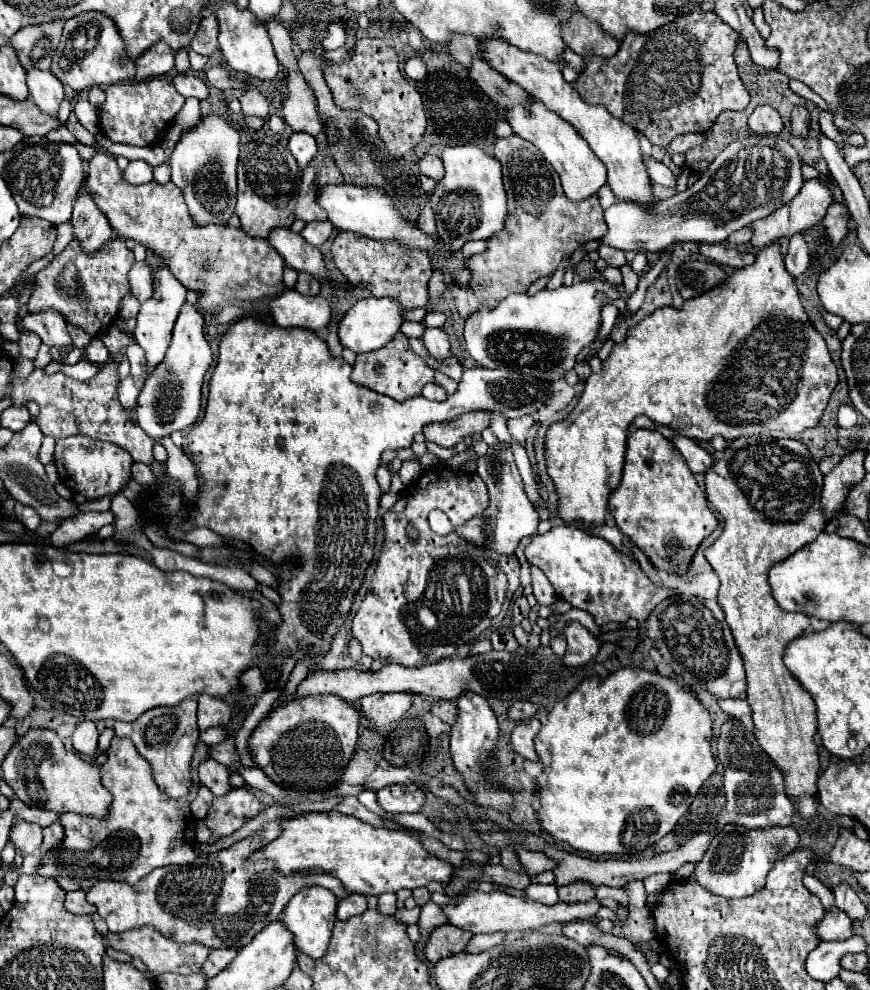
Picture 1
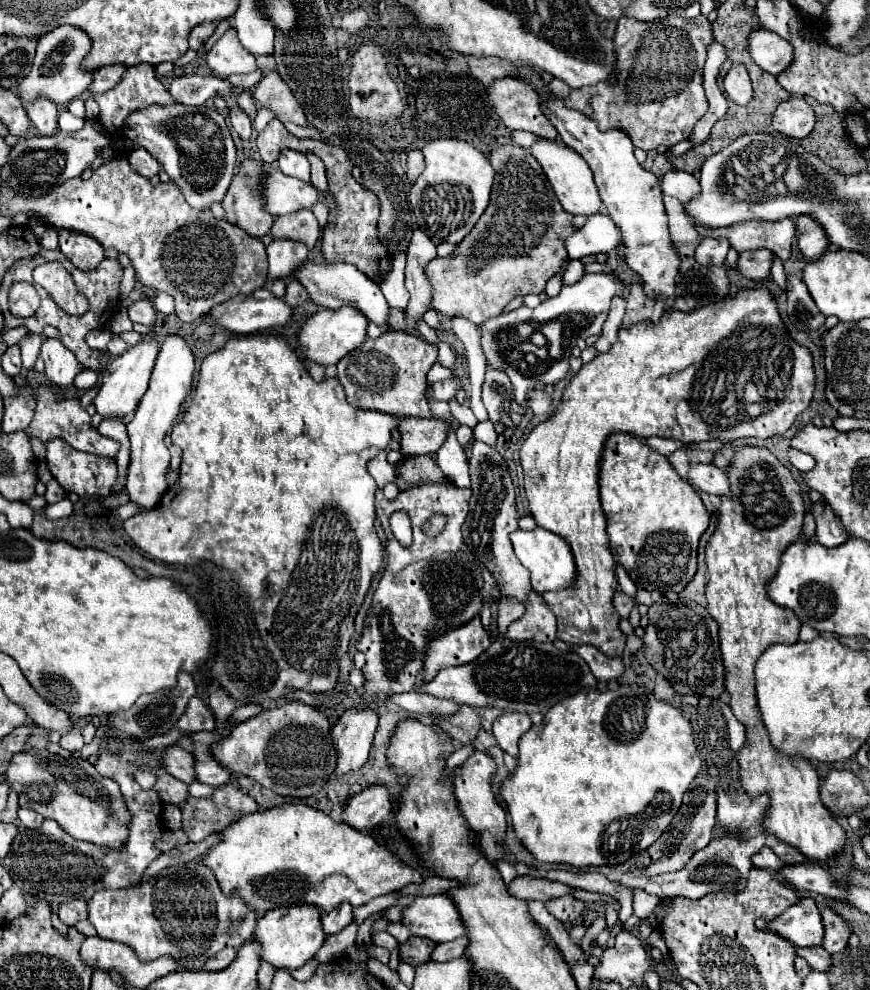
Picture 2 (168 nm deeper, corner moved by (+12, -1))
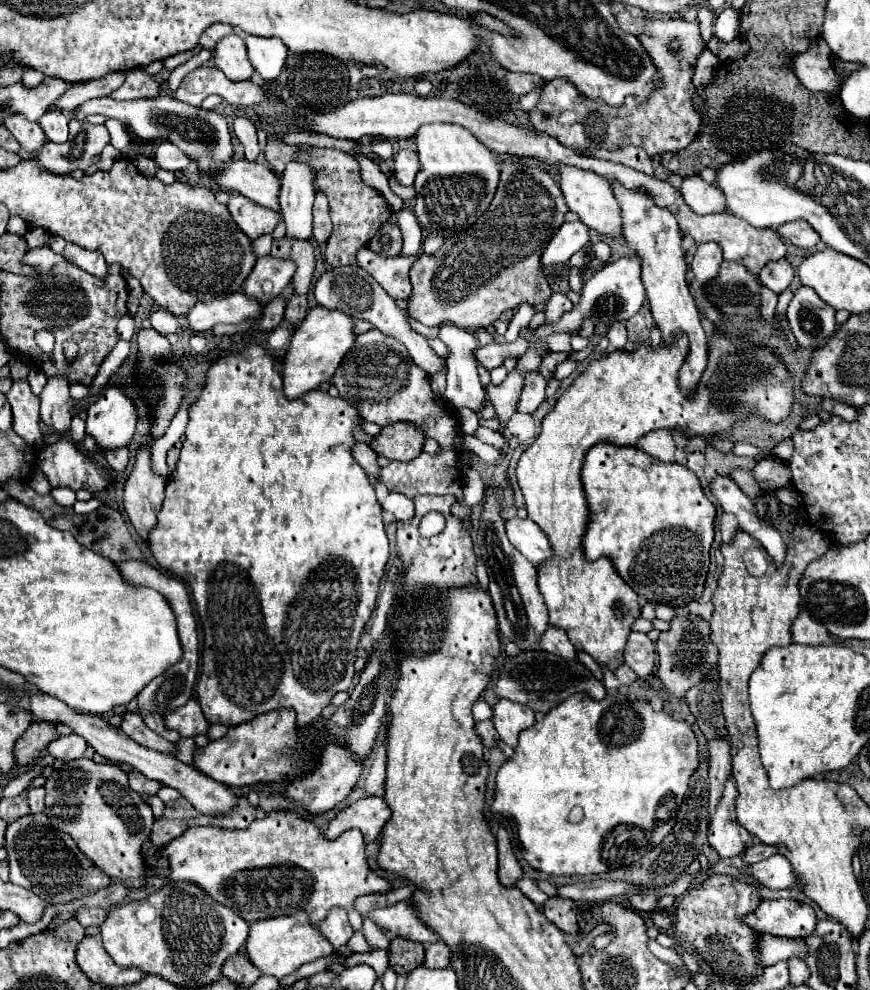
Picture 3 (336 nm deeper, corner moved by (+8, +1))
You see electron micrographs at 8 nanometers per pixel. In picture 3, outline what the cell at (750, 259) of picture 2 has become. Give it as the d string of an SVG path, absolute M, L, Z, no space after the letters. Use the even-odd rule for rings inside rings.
M785 258L777 260L777 262L769 262L761 270L759 280L763 282L763 286L773 290L775 294L781 294L783 290L789 288L789 284L793 280L793 268L791 268L791 264Z

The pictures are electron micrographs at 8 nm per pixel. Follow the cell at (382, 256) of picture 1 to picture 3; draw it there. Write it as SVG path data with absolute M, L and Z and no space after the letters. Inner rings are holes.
M271 136L267 140L265 158L269 162L269 168L275 174L283 174L285 166L289 162L305 162L315 172L315 192L323 192L329 200L329 214L333 220L333 232L325 246L325 260L331 266L347 266L355 264L355 254L359 248L367 246L369 240L377 234L379 226L385 224L391 216L391 206L385 202L385 198L371 186L367 186L361 180L361 168L359 162L341 150L335 148L315 148L309 154L299 152L295 146L287 146L277 140L277 136Z

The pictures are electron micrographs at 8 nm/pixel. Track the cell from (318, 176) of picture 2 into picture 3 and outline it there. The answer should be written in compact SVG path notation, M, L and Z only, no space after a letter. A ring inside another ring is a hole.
M317 194L315 196L315 204L313 204L313 238L323 244L329 234L332 232L332 222L329 218L329 206L327 206L327 198L325 194Z

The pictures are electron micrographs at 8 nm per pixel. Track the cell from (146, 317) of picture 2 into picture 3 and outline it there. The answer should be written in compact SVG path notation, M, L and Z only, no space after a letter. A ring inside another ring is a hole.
M163 308L153 310L151 316L149 316L149 320L151 320L151 326L153 326L159 334L163 334L163 336L173 334L173 332L177 330L177 318L175 318L173 314L169 314L167 310L163 310Z

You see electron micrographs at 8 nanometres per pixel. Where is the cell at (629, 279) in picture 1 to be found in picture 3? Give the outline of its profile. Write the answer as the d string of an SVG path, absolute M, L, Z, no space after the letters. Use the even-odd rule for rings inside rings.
M623 322L613 324L613 326L609 328L609 332L607 332L607 338L609 338L609 342L611 342L611 346L613 346L615 350L623 350L625 344L627 344L627 330L625 330L625 324L623 324Z

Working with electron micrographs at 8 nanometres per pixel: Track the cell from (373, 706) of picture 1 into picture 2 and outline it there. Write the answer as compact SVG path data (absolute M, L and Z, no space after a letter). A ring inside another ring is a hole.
M347 708L333 726L333 744L337 748L337 774L359 770L369 756L373 734L377 730L377 712L369 708Z

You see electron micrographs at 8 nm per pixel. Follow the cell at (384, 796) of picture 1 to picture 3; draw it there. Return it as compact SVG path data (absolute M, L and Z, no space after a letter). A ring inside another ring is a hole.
M369 796L363 800L357 800L355 804L351 804L349 808L343 808L327 826L327 830L323 832L325 838L337 838L339 834L343 834L345 830L357 828L363 832L365 842L371 844L377 840L377 836L381 834L383 824L389 820L391 810L385 804L383 798L379 796Z

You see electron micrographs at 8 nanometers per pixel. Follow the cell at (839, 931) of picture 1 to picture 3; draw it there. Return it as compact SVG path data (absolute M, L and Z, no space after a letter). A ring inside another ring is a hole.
M763 900L755 912L743 916L743 924L773 936L805 938L815 930L817 916L809 904L795 900Z

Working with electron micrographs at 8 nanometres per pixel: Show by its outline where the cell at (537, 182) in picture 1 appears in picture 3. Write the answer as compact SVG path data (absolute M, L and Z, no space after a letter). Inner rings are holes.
M505 160L503 164L503 170L501 170L501 180L499 180L499 186L497 186L497 192L495 192L495 198L489 206L489 210L477 220L475 224L475 230L473 232L457 232L455 236L449 236L445 238L445 244L435 252L435 254L419 254L417 262L413 264L409 276L411 276L411 284L413 284L413 292L407 300L407 316L409 318L415 318L419 320L421 324L425 326L441 326L445 322L449 324L455 324L463 330L477 330L477 328L485 328L489 324L493 324L503 312L507 310L515 310L519 304L527 302L527 304L541 304L541 302L547 302L549 296L551 296L551 286L549 286L549 280L547 280L547 274L543 272L541 268L541 254L543 254L543 246L547 244L547 240L551 240L551 236L559 230L559 226L563 224L563 216L567 214L567 204L565 204L565 198L557 186L557 182L553 180L553 176L541 168L535 168L535 166L519 166L515 160Z

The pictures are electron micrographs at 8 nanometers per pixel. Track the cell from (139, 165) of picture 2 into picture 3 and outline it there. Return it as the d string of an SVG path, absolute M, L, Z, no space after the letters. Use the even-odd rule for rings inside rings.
M161 142L161 144L157 144L155 162L159 164L159 168L175 172L175 170L185 170L191 164L191 158L181 148L177 148L175 144Z

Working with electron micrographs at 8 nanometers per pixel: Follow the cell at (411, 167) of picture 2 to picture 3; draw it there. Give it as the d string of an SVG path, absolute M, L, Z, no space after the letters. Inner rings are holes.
M403 148L393 156L393 174L395 180L403 186L413 186L415 174L419 170L419 160L417 160L417 152Z

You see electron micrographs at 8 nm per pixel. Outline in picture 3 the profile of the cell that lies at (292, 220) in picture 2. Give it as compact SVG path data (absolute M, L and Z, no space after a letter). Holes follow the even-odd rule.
M289 238L277 240L273 242L271 256L289 258L295 262L297 270L295 270L295 276L291 278L291 288L295 290L295 294L307 294L311 276L315 270L315 254L313 254L311 242L309 240L289 240Z

